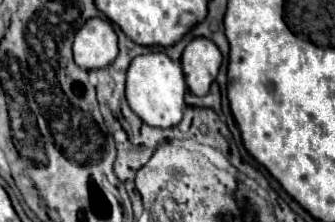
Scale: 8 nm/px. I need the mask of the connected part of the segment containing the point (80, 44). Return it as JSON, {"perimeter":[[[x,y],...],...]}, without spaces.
{"perimeter":[[[91,17],[77,31],[73,41],[73,57],[81,69],[103,69],[117,57],[117,33],[111,23],[101,17]]]}

